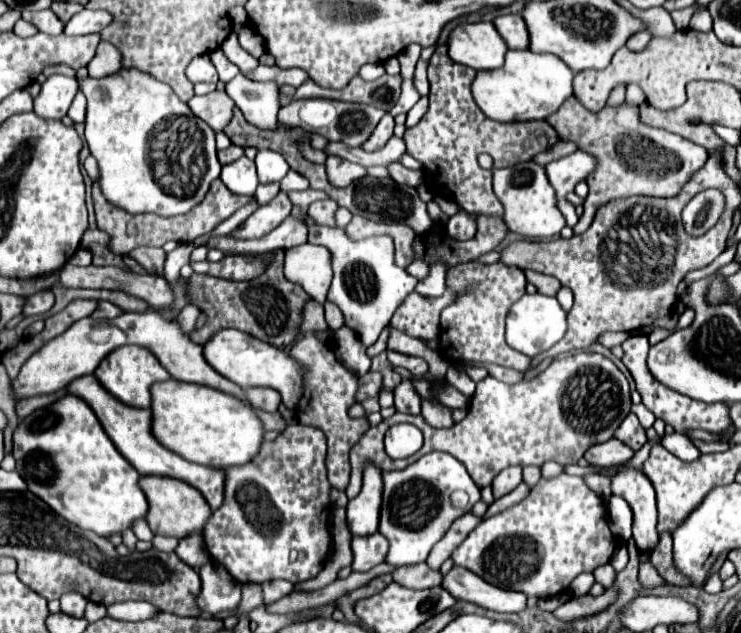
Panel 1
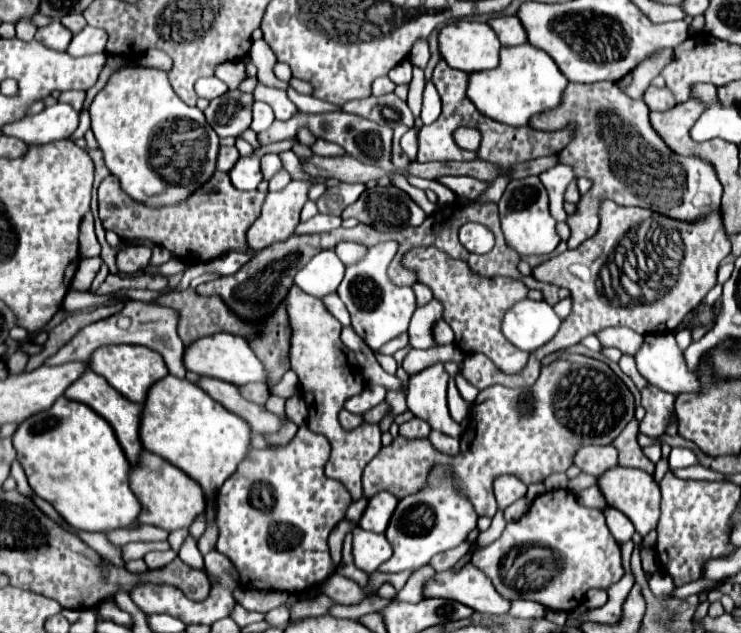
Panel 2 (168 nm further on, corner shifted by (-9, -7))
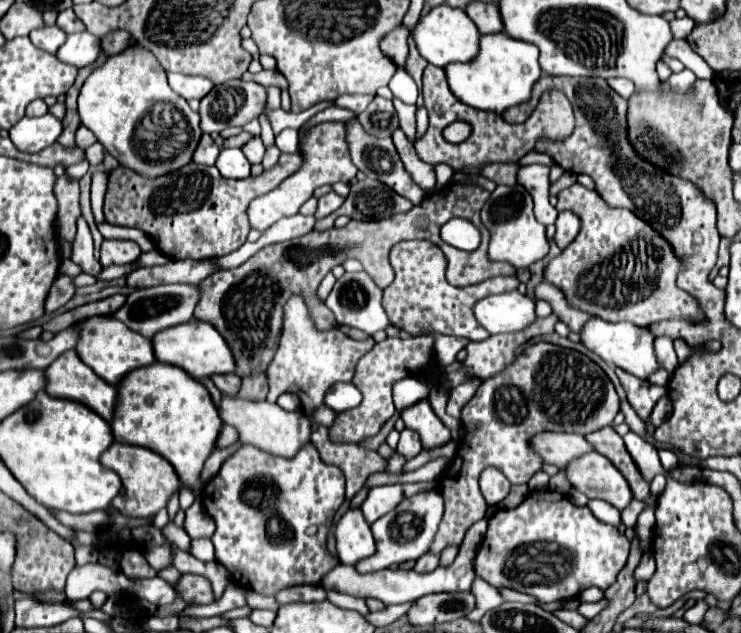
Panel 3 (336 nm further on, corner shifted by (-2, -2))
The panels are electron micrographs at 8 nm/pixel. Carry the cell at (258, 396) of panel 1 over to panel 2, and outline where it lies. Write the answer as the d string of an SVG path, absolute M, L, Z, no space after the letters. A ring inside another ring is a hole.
M247 383L247 385L241 385L239 393L245 399L249 399L253 403L259 403L259 405L265 405L267 399L269 399L269 391L267 391L265 383Z

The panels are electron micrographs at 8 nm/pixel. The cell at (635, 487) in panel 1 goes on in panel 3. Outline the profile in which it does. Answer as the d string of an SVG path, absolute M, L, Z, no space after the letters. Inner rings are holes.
M598 452L584 454L582 458L570 462L566 474L576 490L588 498L606 500L618 510L624 510L634 500L628 480Z

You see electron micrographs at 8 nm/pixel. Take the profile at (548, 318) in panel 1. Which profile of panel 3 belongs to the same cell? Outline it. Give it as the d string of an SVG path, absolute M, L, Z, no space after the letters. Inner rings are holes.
M514 290L480 300L474 314L490 334L510 334L526 330L536 320L536 306L530 296Z

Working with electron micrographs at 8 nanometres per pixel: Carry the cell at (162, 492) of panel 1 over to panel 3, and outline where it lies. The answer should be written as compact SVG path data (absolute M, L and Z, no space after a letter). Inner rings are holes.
M114 442L102 456L102 464L114 470L122 480L122 494L116 496L112 506L128 518L152 518L156 512L166 508L168 500L180 490L180 480L174 466L160 454L132 444Z

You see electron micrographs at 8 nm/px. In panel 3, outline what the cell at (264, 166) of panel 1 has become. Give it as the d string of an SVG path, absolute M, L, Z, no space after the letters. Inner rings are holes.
M258 136L242 146L242 152L246 154L246 158L248 158L250 164L260 164L262 158L264 158L264 150L266 148L264 148L264 144L262 144L262 140Z

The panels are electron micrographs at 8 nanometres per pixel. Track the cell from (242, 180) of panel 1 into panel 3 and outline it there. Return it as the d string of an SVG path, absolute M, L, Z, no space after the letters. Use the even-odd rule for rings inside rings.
M222 148L216 160L216 168L220 170L220 174L224 174L224 178L242 180L250 176L250 162L240 148Z

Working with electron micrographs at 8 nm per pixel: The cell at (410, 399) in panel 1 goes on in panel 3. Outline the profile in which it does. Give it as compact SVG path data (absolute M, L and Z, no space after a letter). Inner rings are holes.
M404 428L402 432L400 432L400 442L398 442L398 448L396 448L402 456L406 456L408 460L410 458L414 458L420 450L422 450L422 446L420 446L420 436L414 432L414 430L408 430L408 428Z

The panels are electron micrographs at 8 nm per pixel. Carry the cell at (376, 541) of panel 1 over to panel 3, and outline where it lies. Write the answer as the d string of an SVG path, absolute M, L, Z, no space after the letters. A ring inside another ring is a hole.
M348 510L336 524L336 548L342 564L358 564L376 552L370 524L360 510Z

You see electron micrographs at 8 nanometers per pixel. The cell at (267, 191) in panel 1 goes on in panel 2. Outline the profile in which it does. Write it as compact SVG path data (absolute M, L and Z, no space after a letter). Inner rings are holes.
M281 169L273 179L269 179L269 191L279 191L279 189L283 189L289 181L291 181L291 175L289 175L285 169Z

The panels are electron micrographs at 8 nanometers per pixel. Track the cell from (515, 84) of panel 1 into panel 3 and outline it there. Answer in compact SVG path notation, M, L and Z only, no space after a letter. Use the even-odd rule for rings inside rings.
M504 32L488 34L480 38L480 52L472 62L454 62L446 66L446 78L454 96L478 110L490 110L502 114L510 106L518 106L532 98L534 84L542 78L538 64L538 48L524 40L514 40Z

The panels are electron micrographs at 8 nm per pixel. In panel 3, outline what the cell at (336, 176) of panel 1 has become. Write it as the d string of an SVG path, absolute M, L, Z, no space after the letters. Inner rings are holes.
M336 192L324 194L322 198L318 198L318 210L316 210L316 216L318 216L318 218L328 216L330 212L338 210L338 208L342 206L342 202L344 202L344 196L340 196L340 194L336 194Z

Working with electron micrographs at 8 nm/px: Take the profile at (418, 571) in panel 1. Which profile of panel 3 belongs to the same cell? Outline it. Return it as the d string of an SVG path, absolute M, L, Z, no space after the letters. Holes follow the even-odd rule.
M318 584L284 588L284 590L280 590L276 594L276 600L280 604L288 604L288 602L320 602L322 600L322 588Z

